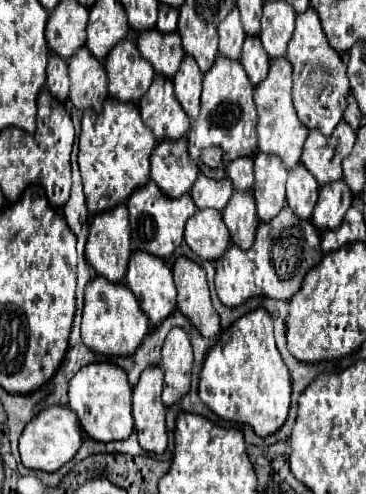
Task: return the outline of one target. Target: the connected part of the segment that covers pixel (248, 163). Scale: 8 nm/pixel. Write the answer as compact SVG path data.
M242 156L226 166L226 176L236 190L252 190L254 186L254 156Z

